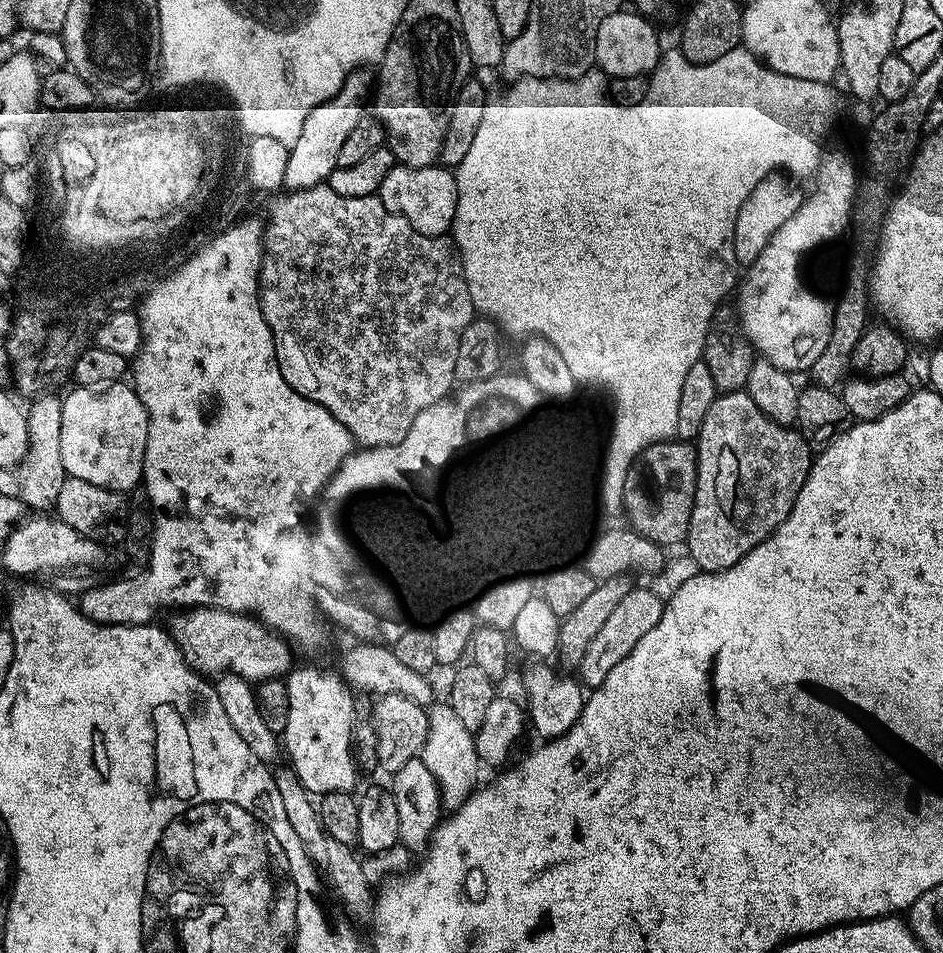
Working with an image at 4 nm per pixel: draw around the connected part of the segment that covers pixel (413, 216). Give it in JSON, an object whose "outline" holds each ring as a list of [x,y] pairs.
{"outline":[[[393,166],[386,174],[378,195],[386,210],[406,218],[406,222],[410,222],[410,226],[414,226],[414,230],[418,230],[424,236],[440,238],[451,233],[452,223],[458,210],[455,171],[444,166],[430,168]]]}

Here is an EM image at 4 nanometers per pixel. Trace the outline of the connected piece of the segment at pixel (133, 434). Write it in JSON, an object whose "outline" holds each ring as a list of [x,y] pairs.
{"outline":[[[124,382],[109,383],[99,390],[95,387],[77,386],[72,390],[62,400],[62,466],[65,473],[73,480],[90,482],[94,486],[107,484],[114,492],[128,494],[132,484],[139,485],[144,479],[144,459],[148,446],[146,406],[142,406],[136,389]]]}

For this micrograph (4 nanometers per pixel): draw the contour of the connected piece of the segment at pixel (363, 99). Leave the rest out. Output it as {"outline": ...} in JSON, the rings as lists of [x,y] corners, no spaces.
{"outline":[[[361,66],[345,78],[344,84],[325,104],[314,106],[302,122],[302,134],[290,145],[283,187],[288,190],[311,190],[323,185],[337,167],[338,152],[351,131],[366,116],[360,107],[369,103],[374,92],[374,72],[371,67]]]}

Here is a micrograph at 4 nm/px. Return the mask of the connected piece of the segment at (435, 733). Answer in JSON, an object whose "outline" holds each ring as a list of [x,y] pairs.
{"outline":[[[433,703],[427,713],[427,738],[420,759],[440,788],[441,807],[445,811],[453,812],[465,803],[477,783],[475,780],[480,763],[477,758],[475,737],[459,721],[458,714],[454,713],[451,704]]]}

